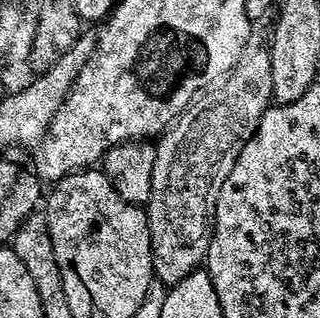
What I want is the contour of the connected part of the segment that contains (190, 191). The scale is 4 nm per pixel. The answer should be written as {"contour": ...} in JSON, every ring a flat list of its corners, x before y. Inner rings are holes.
{"contour":[[266,50,252,52,221,85,222,100,214,96,199,112,183,112,157,137,152,190,144,207,146,221,150,223,154,274,163,285,181,283,205,261,210,239,214,237,214,215,220,190,224,190,224,182,228,182,232,166,236,166,242,145,254,137,271,103,270,53]]}

